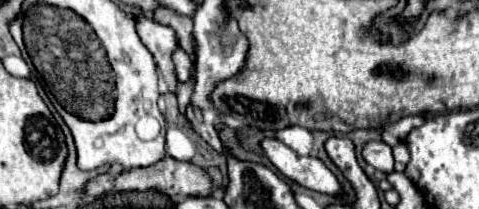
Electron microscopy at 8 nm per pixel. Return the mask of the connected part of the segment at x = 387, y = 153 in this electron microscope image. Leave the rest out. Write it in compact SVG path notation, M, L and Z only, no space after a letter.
M369 141L363 147L365 161L385 173L393 173L393 149L385 141Z

